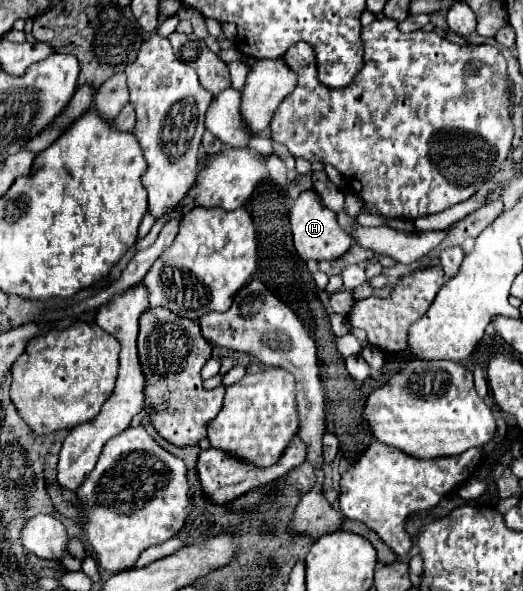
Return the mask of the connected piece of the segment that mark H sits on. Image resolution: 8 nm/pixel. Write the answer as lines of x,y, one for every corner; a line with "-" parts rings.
304,191
296,199
294,207
290,209
290,229
294,237
296,253
302,261
334,261
342,257
352,247
352,237
338,225
336,213
322,205
322,199
316,191

